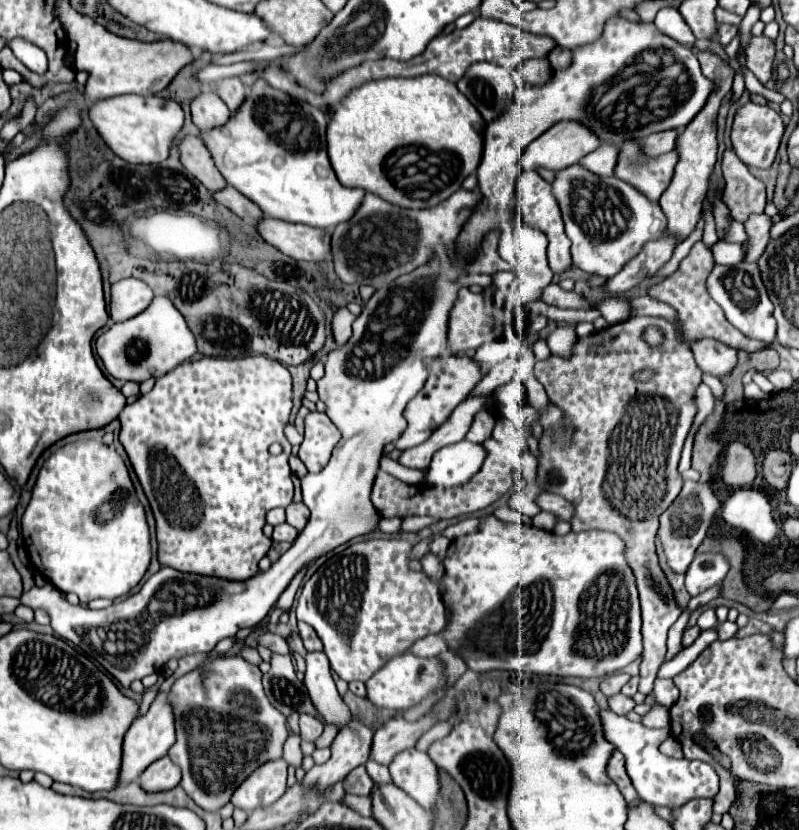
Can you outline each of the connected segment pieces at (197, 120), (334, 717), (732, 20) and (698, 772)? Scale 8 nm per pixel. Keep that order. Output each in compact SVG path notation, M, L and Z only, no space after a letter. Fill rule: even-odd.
M204 90L200 92L192 102L192 122L204 132L208 128L218 128L220 124L224 124L230 116L228 106L224 104L224 100L220 100L220 96L212 90Z
M308 652L306 666L308 668L304 676L304 686L308 690L310 702L314 704L324 724L332 724L342 730L352 720L352 714L336 690L330 674L328 656L324 656L324 652Z
M716 7L715 9L715 19L718 24L734 24L734 26L738 26L740 24L740 16L727 12L721 7Z
M602 710L602 724L606 738L624 754L626 770L632 778L634 788L640 798L652 806L668 806L686 804L692 798L712 798L718 792L718 776L714 768L706 762L698 760L676 760L658 752L658 746L671 735L671 728L651 729L640 722L626 720L626 716L616 716L610 710ZM638 736L638 738L636 738Z

